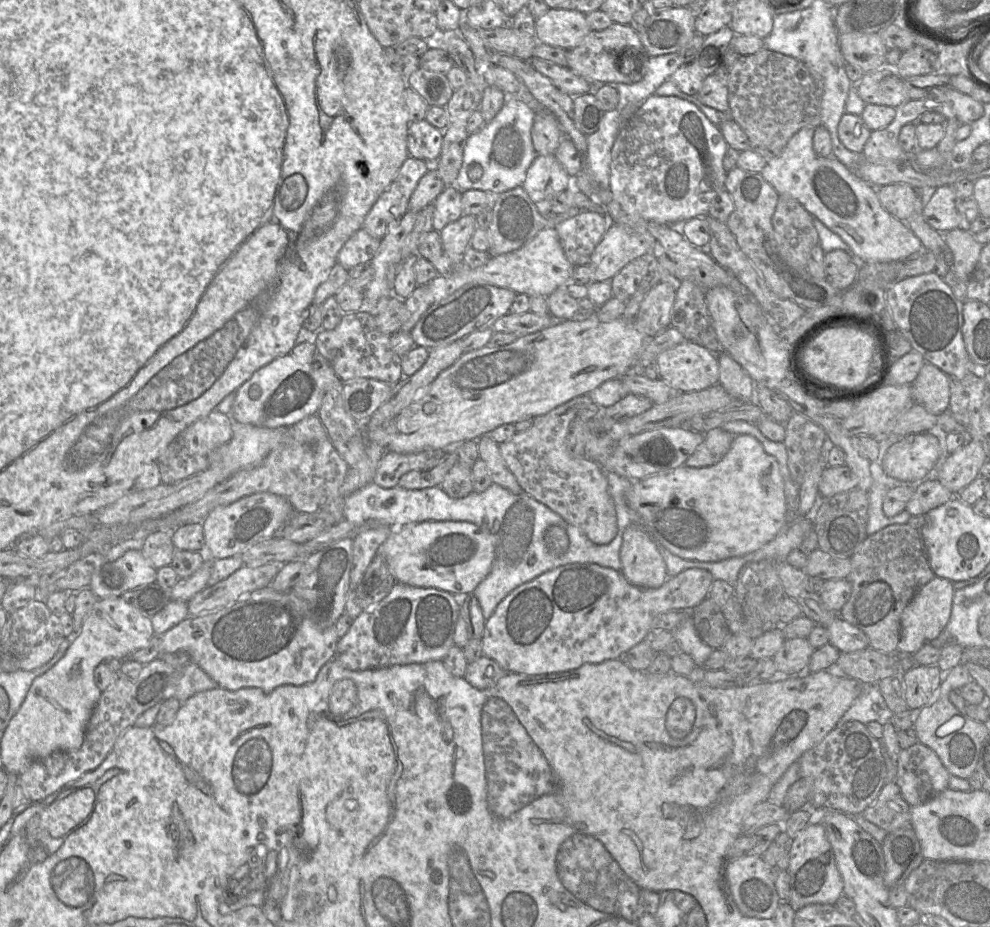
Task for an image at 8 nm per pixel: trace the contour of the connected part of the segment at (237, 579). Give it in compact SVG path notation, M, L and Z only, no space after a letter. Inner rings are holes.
M270 562L258 567L242 566L227 579L206 586L187 603L189 617L233 605L240 598L271 584L284 563Z

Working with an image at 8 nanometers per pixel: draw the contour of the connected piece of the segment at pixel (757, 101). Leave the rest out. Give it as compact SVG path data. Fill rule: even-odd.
M766 47L755 54L740 56L730 69L727 88L728 116L726 117L730 117L741 127L749 139L750 149L761 155L767 162L780 155L790 138L799 130L822 125L822 77L793 57L774 52Z

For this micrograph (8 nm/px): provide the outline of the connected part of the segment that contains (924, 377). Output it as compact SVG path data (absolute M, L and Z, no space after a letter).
M925 362L911 384L914 401L930 413L940 415L949 407L949 379L937 366Z

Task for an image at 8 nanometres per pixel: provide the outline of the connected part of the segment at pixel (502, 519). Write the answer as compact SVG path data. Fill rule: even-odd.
M607 472L608 491L613 500L618 531L608 544L591 542L579 528L567 523L559 514L527 493L514 494L499 484L492 483L483 492L471 492L463 498L450 497L440 486L406 489L400 486L383 488L374 482L350 494L344 502L344 517L353 523L379 522L392 529L422 521L468 521L486 530L494 539L495 559L487 577L473 591L485 619L516 587L559 566L572 563L593 563L622 570L620 549L623 532L630 525L641 525L640 517L628 505L626 494L633 481L614 472ZM552 526L563 528L569 538L569 547L563 554L553 554L546 544L546 533Z

